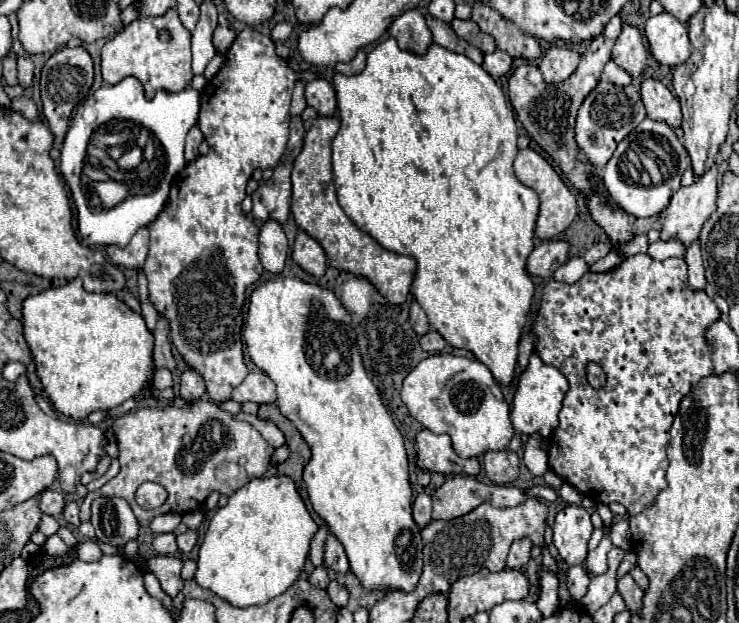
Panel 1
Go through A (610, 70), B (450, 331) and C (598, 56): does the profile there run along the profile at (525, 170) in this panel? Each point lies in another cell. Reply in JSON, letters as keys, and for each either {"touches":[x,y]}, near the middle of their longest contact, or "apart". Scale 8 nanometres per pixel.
{"A":"apart","B":{"touches":[529,188]},"C":{"touches":[571,187]}}

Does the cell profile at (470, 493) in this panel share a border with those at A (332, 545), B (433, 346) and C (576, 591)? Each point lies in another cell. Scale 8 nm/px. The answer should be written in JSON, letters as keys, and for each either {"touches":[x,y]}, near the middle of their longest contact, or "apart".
{"A":"apart","B":"apart","C":"apart"}

